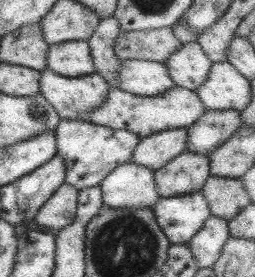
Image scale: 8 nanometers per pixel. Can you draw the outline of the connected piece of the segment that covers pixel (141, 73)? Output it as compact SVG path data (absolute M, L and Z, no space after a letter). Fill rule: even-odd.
M120 60L118 88L133 95L153 97L174 87L166 67L149 60Z

